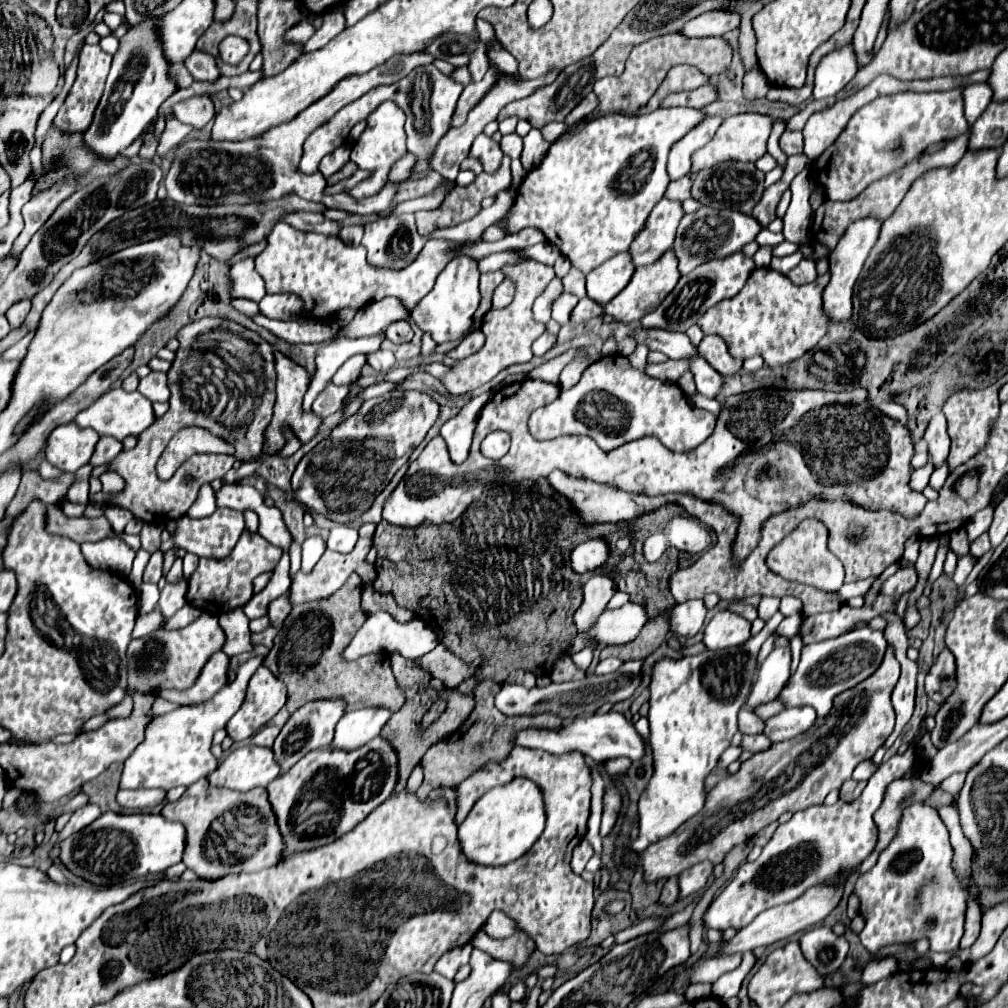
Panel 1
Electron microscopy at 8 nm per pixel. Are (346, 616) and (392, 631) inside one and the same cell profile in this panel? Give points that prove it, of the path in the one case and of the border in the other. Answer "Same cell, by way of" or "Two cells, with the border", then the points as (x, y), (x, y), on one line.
Two cells, with the border (368, 615), (369, 617), (366, 622), (358, 630), (348, 646), (346, 646), (341, 656)

